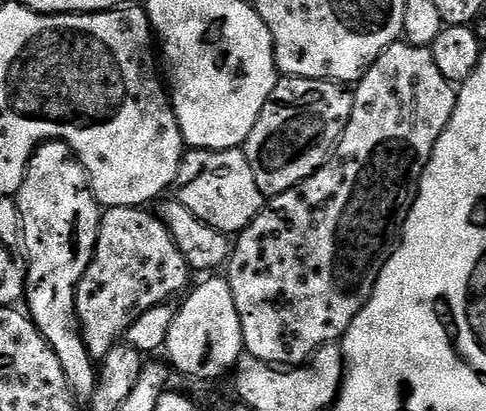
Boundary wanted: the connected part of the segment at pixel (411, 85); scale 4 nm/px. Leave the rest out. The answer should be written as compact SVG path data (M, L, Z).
M405 40L392 43L374 61L373 66L358 79L352 93L354 95L352 116L348 120L348 128L344 128L338 145L334 147L332 157L315 174L308 176L288 192L273 195L263 205L260 213L244 227L241 234L237 235L230 251L228 281L236 300L236 312L240 312L242 345L249 357L266 362L269 366L293 368L303 365L309 362L310 357L324 344L338 342L346 335L352 320L356 320L356 316L362 310L362 305L372 296L374 285L382 271L382 265L390 259L390 255L394 252L402 225L406 222L414 198L418 195L418 181L421 180L424 168L436 148L436 140L440 140L444 128L448 128L448 120L452 120L458 99L455 83L444 80L444 76L440 76L440 68L436 68L436 60L432 60L429 46L414 46Z

